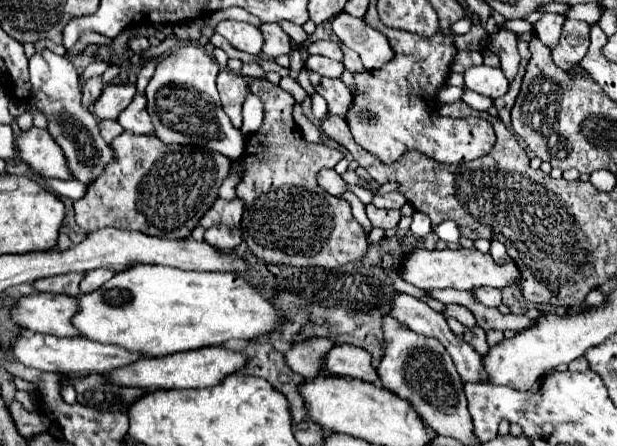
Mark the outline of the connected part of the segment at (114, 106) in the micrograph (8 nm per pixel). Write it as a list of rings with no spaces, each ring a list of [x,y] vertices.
[[[110,83],[104,87],[100,99],[94,105],[98,119],[118,119],[118,115],[132,103],[136,85],[132,83]]]

